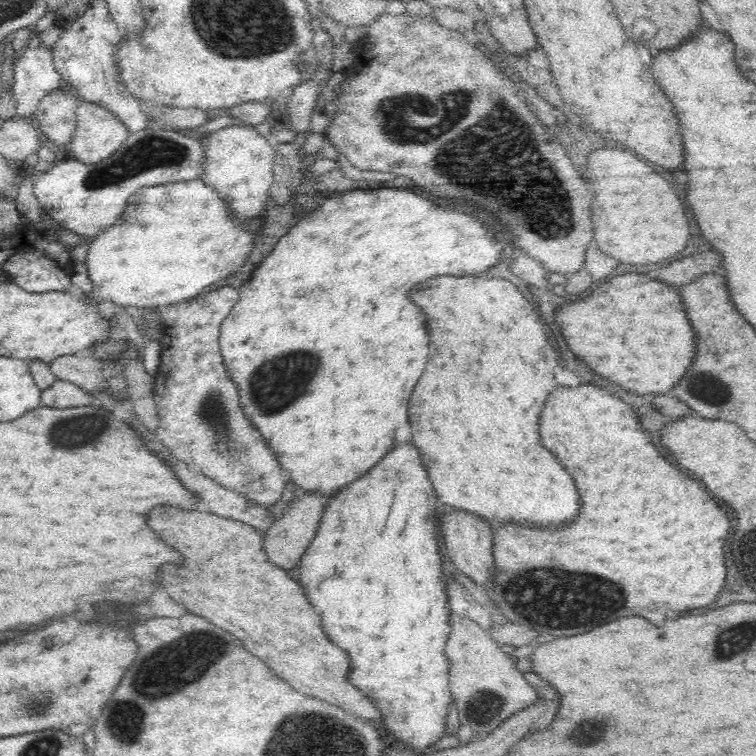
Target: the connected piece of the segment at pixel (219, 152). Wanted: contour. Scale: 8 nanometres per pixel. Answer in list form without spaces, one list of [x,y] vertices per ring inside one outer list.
[[[233,125],[208,134],[205,139],[206,160],[198,178],[222,195],[222,199],[234,211],[234,217],[244,224],[260,218],[270,203],[269,190],[274,182],[275,142],[258,133],[250,125]]]

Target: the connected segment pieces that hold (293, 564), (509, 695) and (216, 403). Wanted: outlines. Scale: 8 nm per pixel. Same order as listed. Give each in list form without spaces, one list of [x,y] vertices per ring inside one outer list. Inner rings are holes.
[[[299,491],[291,501],[290,507],[281,518],[277,518],[263,535],[264,551],[266,557],[278,567],[294,572],[294,568],[298,568],[299,560],[306,552],[308,546],[312,542],[316,534],[319,522],[323,515],[325,498],[320,493]]]
[[[450,614],[450,634],[449,640],[446,642],[445,653],[448,657],[449,666],[449,684],[452,690],[453,704],[460,710],[461,724],[470,726],[475,737],[484,738],[492,734],[502,722],[514,717],[518,710],[529,708],[532,704],[536,704],[541,696],[538,696],[538,690],[532,688],[523,673],[516,667],[516,659],[508,653],[504,653],[500,649],[500,644],[494,641],[494,637],[484,630],[479,623],[474,620],[460,616],[458,614]]]
[[[222,286],[218,290],[211,289],[206,294],[166,307],[162,316],[161,365],[154,375],[154,400],[159,420],[153,431],[172,456],[184,461],[192,472],[210,477],[216,484],[238,491],[267,507],[281,499],[287,477],[262,433],[246,418],[238,398],[238,384],[230,382],[224,357],[220,353],[222,322],[238,302],[240,293],[240,286]]]

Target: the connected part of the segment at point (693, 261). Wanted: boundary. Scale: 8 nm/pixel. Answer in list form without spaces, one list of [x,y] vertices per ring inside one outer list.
[[[702,252],[678,262],[672,262],[664,267],[660,272],[660,280],[668,284],[690,284],[694,280],[698,280],[702,274],[714,272],[722,266],[722,256],[716,252]]]

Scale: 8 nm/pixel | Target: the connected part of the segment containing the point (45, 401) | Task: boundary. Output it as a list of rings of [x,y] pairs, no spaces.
[[[56,379],[54,384],[41,391],[40,406],[52,408],[81,407],[95,404],[92,393],[72,384],[71,380]]]

